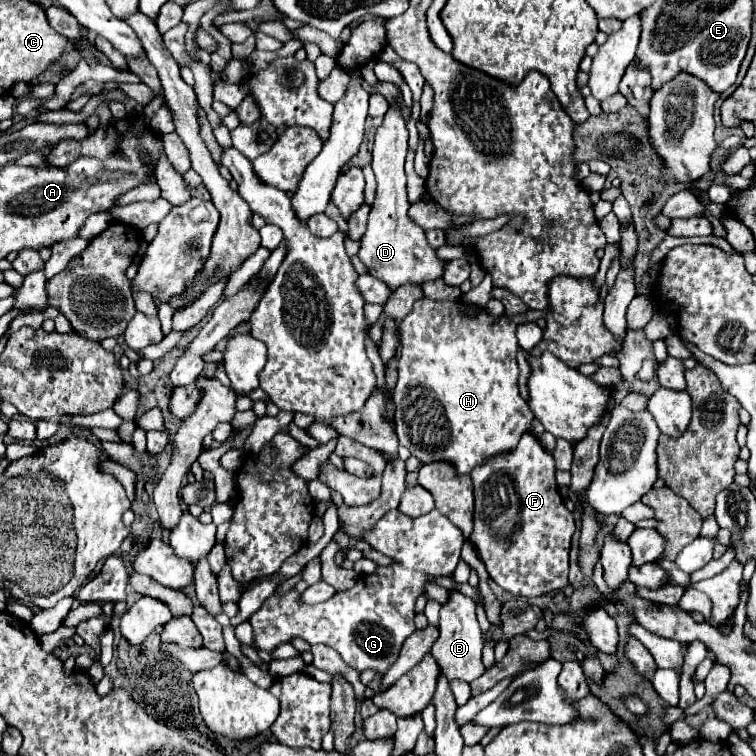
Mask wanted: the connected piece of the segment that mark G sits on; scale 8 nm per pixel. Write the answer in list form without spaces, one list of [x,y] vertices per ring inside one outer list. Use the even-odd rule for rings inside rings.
[[[397,509],[387,511],[371,529],[367,529],[361,535],[363,541],[367,541],[373,549],[379,549],[383,555],[393,559],[393,565],[387,567],[377,567],[369,575],[359,575],[355,587],[335,593],[331,599],[317,603],[317,605],[307,605],[301,601],[301,595],[295,589],[289,589],[285,593],[273,593],[259,611],[255,611],[249,617],[249,623],[253,627],[253,649],[257,651],[275,651],[281,643],[289,643],[295,637],[301,637],[309,645],[329,645],[333,647],[345,663],[351,663],[357,671],[365,669],[375,669],[377,673],[383,673],[391,663],[395,663],[399,655],[399,647],[403,641],[415,631],[415,601],[419,595],[425,593],[425,585],[431,583],[435,577],[451,577],[459,563],[461,555],[461,545],[465,543],[463,533],[455,529],[451,521],[445,519],[439,511],[431,511],[427,515],[421,515],[417,519],[407,519],[407,515],[399,513]]]

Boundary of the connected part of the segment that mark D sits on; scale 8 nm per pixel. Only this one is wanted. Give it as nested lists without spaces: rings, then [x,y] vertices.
[[[391,105],[381,127],[375,133],[373,145],[373,171],[377,179],[377,195],[373,209],[369,213],[367,233],[363,237],[363,245],[357,253],[367,273],[381,279],[391,291],[399,285],[413,281],[433,281],[439,279],[445,271],[445,259],[437,257],[437,251],[427,243],[425,231],[409,217],[409,201],[407,201],[407,181],[405,181],[405,153],[407,153],[407,127],[401,119],[401,113]]]

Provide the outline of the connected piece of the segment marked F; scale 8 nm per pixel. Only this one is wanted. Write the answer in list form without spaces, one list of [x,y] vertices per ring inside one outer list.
[[[525,433],[511,455],[499,455],[499,459],[483,463],[483,467],[475,467],[475,471],[471,471],[471,481],[475,493],[475,531],[471,543],[485,563],[489,577],[515,597],[531,599],[563,589],[567,585],[569,547],[575,533],[575,521],[557,491],[553,455],[545,451],[533,435]]]

